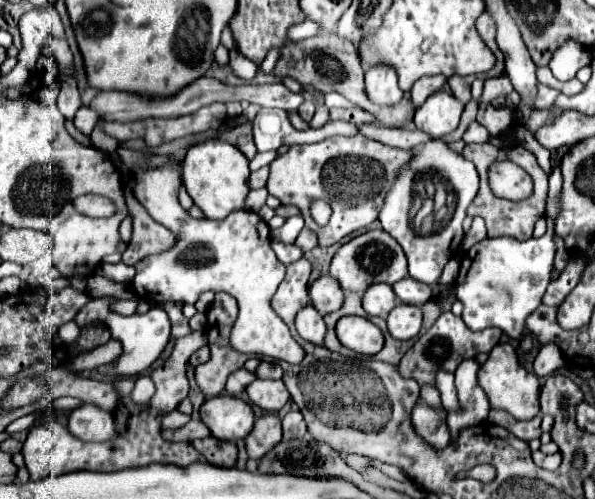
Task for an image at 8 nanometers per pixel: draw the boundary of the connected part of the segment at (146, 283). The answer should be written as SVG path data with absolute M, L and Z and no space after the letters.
M174 165L162 169L136 169L134 197L146 207L150 217L178 235L178 243L162 253L150 255L136 263L132 289L138 299L160 305L164 301L196 303L204 291L224 291L236 297L239 313L230 341L234 349L250 355L264 355L292 365L302 363L304 349L294 341L286 323L274 315L270 299L284 279L286 267L278 261L270 247L270 227L252 211L236 211L222 223L210 219L192 219L178 203L180 169Z

